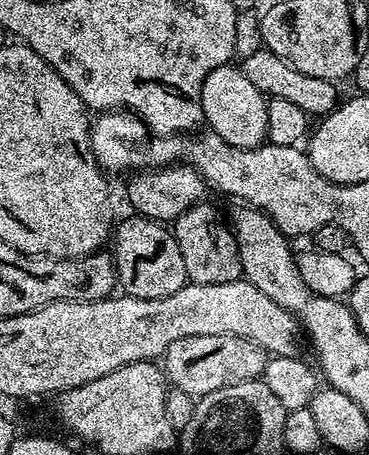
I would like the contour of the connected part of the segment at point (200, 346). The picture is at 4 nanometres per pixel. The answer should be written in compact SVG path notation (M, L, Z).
M186 336L182 340L174 340L174 344L170 344L170 348L162 356L162 369L167 381L175 389L193 396L203 396L218 388L259 379L264 373L265 361L265 350L245 338L238 336Z

